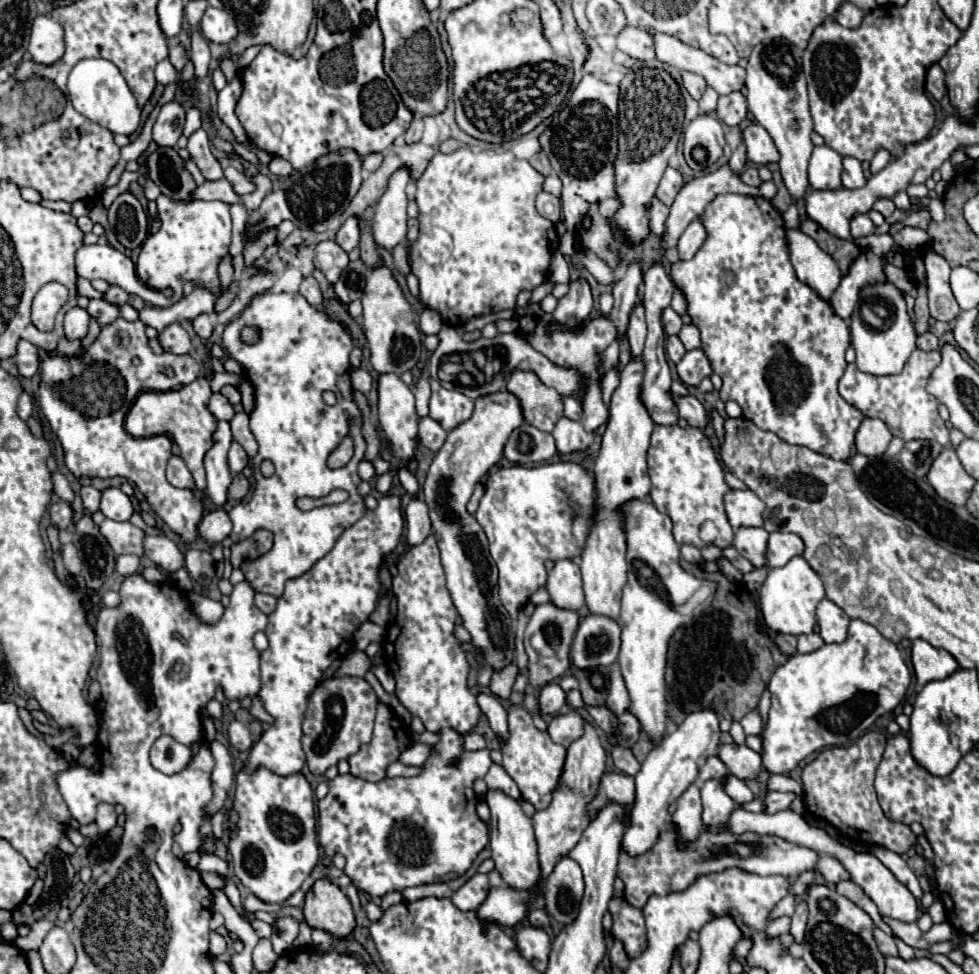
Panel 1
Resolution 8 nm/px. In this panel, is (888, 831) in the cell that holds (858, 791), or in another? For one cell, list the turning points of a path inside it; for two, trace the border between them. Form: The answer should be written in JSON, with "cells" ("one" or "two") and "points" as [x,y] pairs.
{"cells":"one","points":[[854,808],[862,817]]}

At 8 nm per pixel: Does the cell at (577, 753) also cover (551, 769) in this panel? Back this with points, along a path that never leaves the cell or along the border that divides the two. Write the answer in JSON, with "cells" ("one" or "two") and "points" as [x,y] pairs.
{"cells":"two","points":[[537,811],[546,810],[552,803],[553,793],[558,789],[566,763],[567,747]]}

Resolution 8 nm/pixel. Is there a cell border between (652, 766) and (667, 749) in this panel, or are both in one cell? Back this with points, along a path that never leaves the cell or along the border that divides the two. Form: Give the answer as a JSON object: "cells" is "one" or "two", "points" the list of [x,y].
{"cells":"one","points":[[661,759]]}

